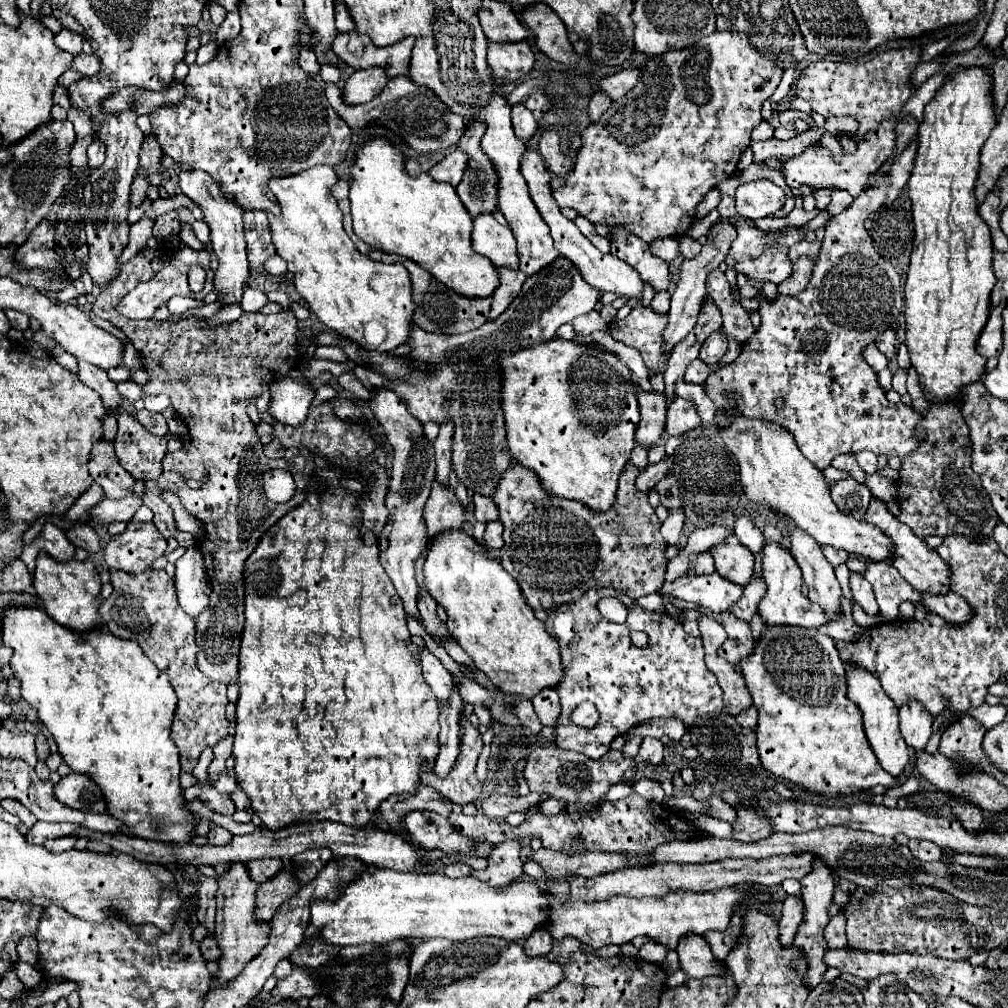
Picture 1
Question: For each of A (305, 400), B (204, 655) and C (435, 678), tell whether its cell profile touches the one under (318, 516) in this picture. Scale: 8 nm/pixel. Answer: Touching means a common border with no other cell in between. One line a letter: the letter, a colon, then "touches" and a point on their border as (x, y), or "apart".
A: apart
B: touches (244, 566)
C: touches (424, 679)

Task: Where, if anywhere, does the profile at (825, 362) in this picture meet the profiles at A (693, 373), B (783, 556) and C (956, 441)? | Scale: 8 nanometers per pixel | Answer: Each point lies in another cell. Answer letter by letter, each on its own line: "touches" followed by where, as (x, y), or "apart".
A: touches (708, 376)
B: apart
C: touches (915, 431)

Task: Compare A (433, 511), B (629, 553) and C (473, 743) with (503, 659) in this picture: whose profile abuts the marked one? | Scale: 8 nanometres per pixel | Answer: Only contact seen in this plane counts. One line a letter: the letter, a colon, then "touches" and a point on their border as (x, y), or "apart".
A: touches (446, 529)
B: touches (517, 582)
C: apart

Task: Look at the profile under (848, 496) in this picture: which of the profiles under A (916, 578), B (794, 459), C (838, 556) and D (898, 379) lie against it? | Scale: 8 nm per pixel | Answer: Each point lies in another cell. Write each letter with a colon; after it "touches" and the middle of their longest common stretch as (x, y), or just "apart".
A: touches (866, 508)
B: touches (839, 509)
C: apart
D: apart

